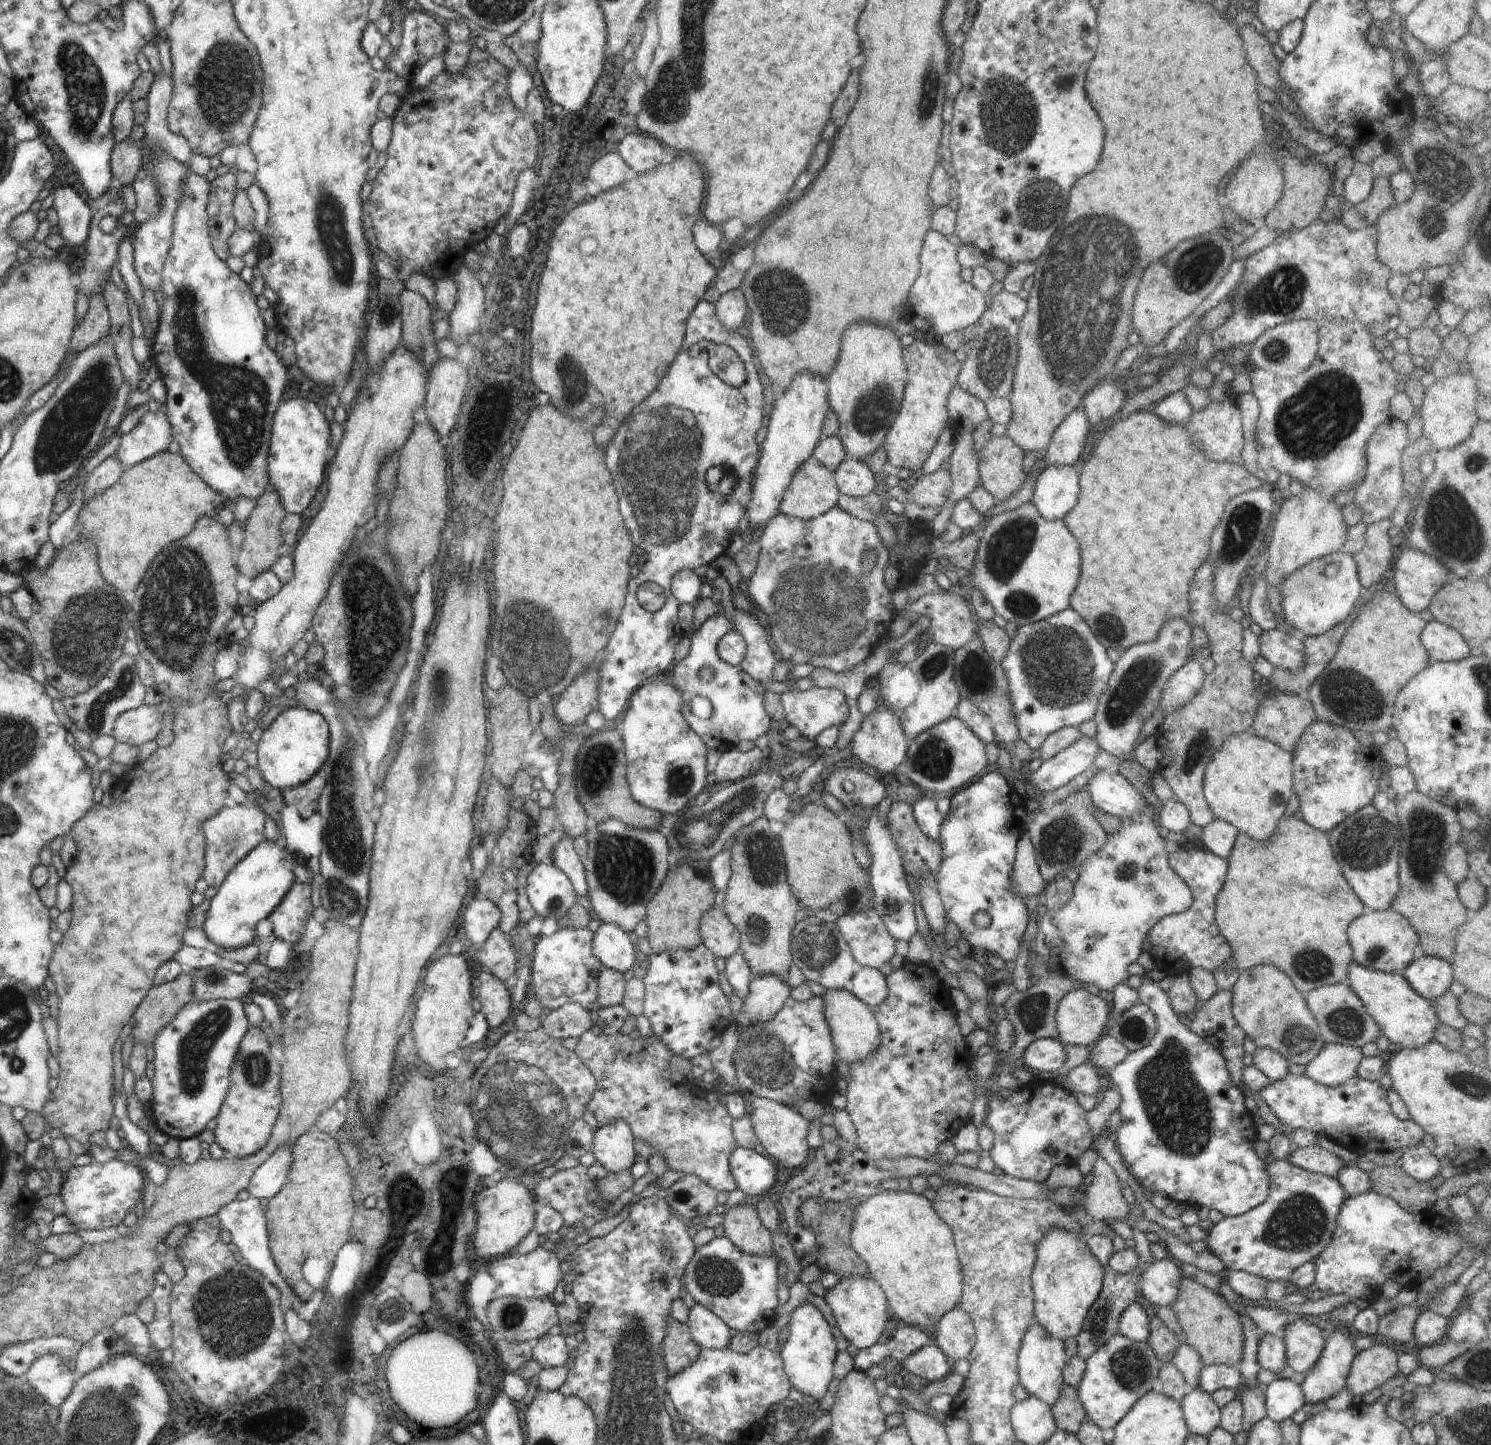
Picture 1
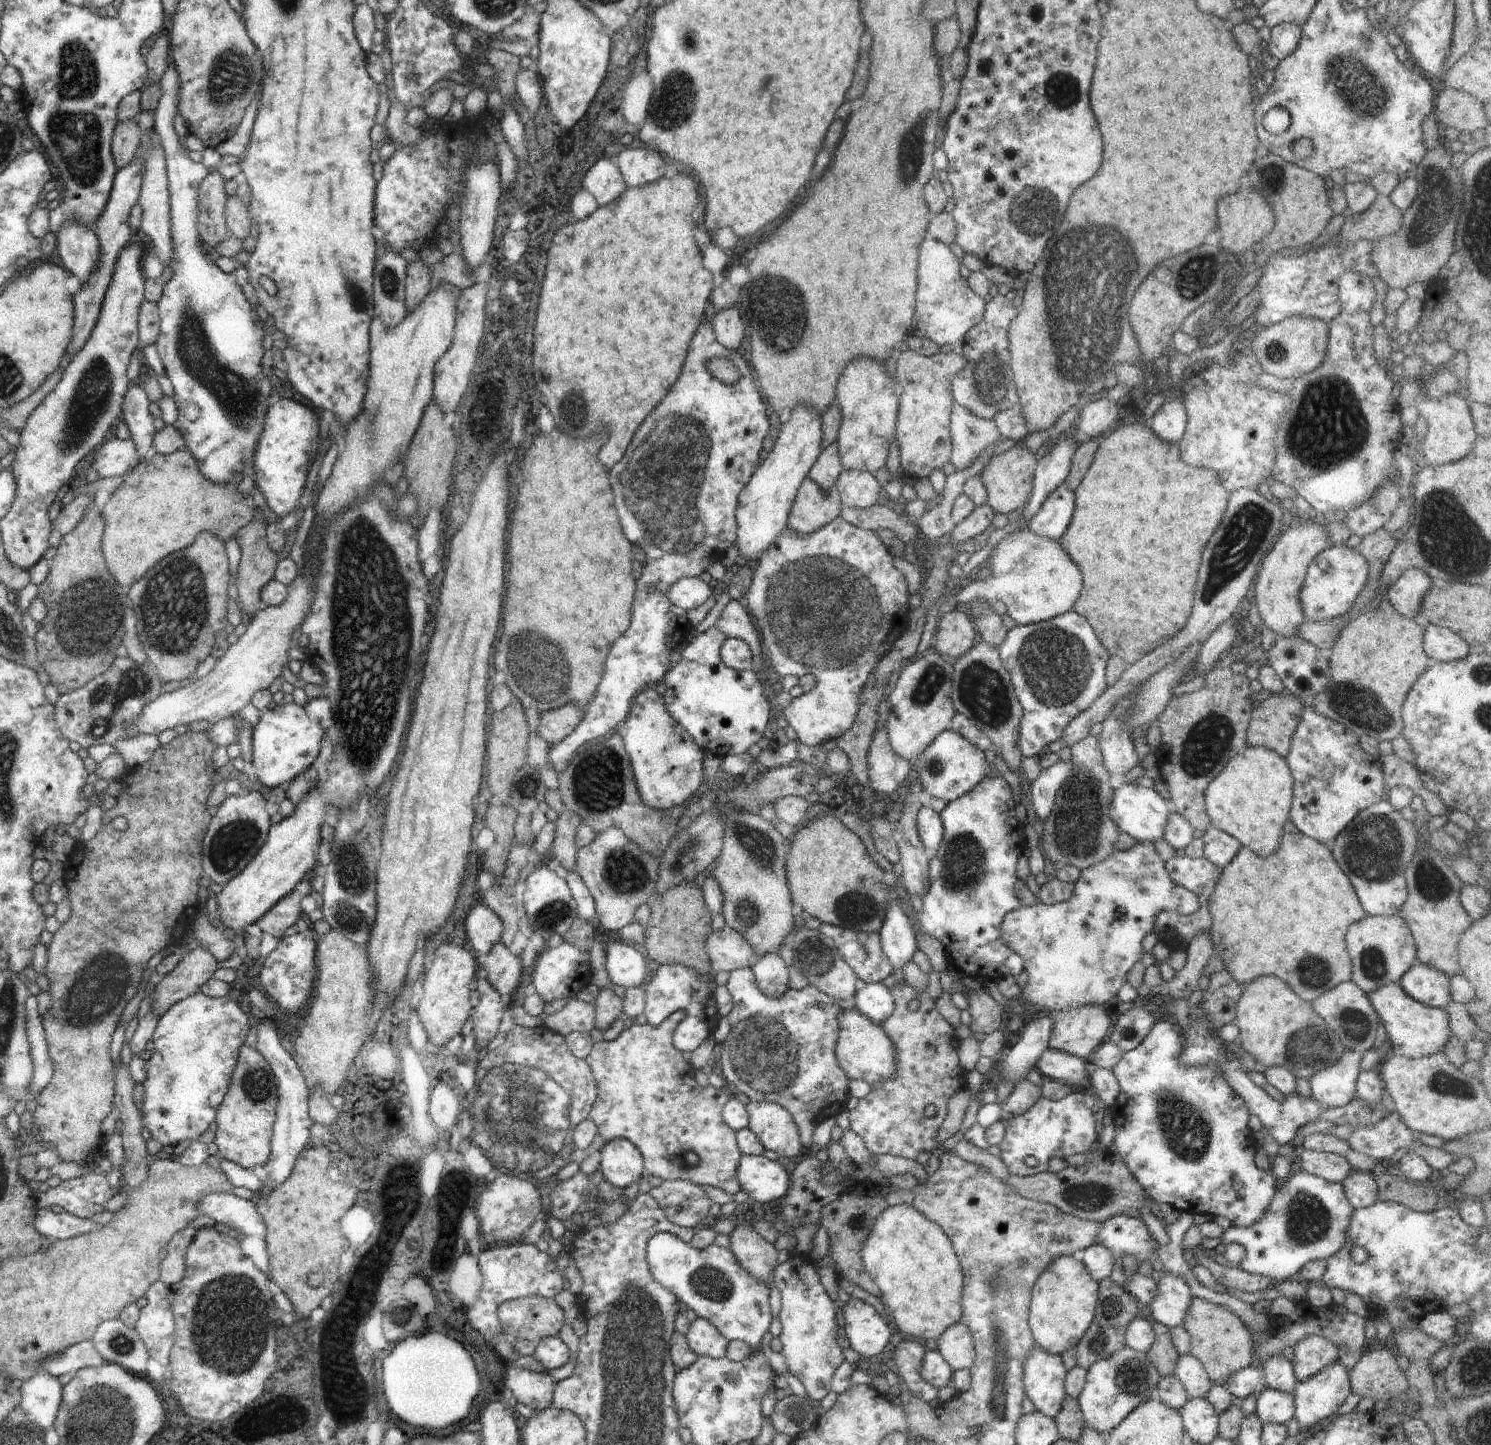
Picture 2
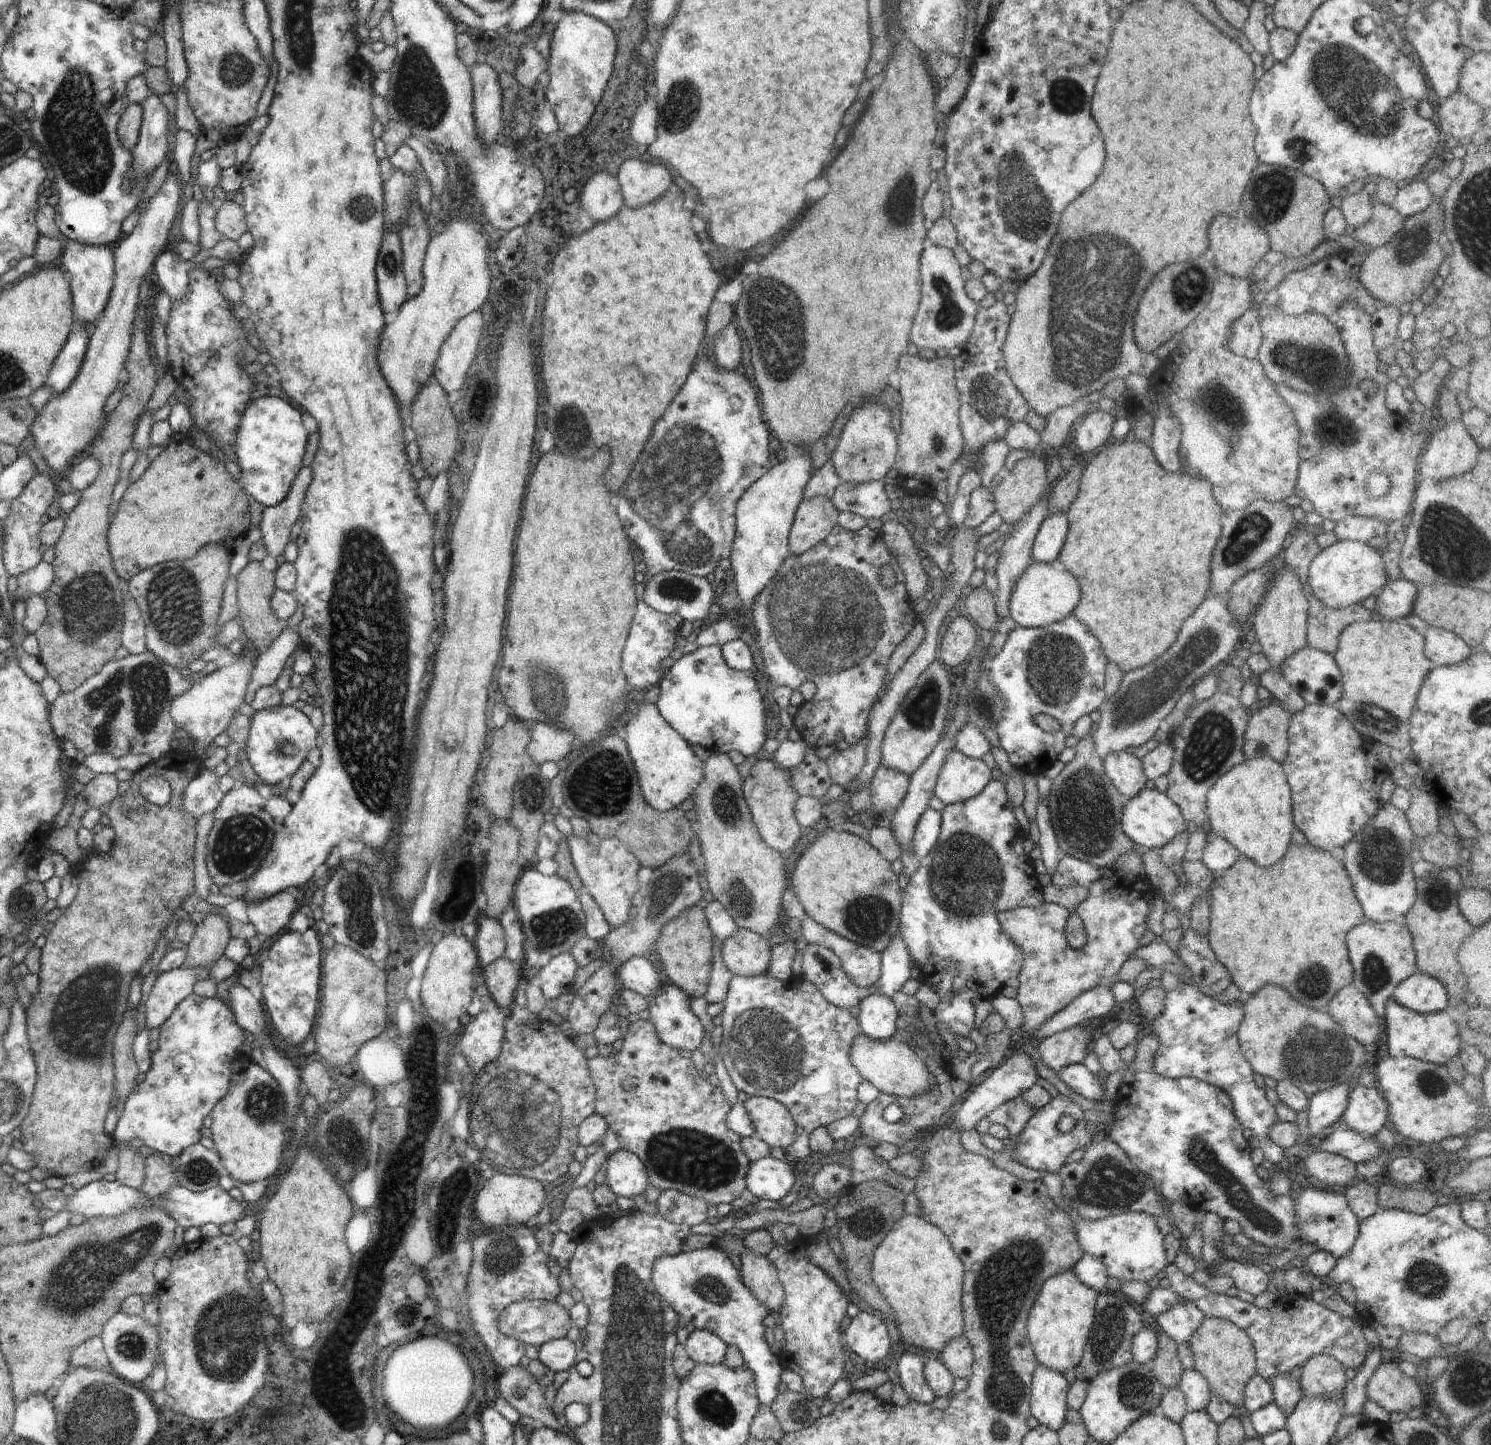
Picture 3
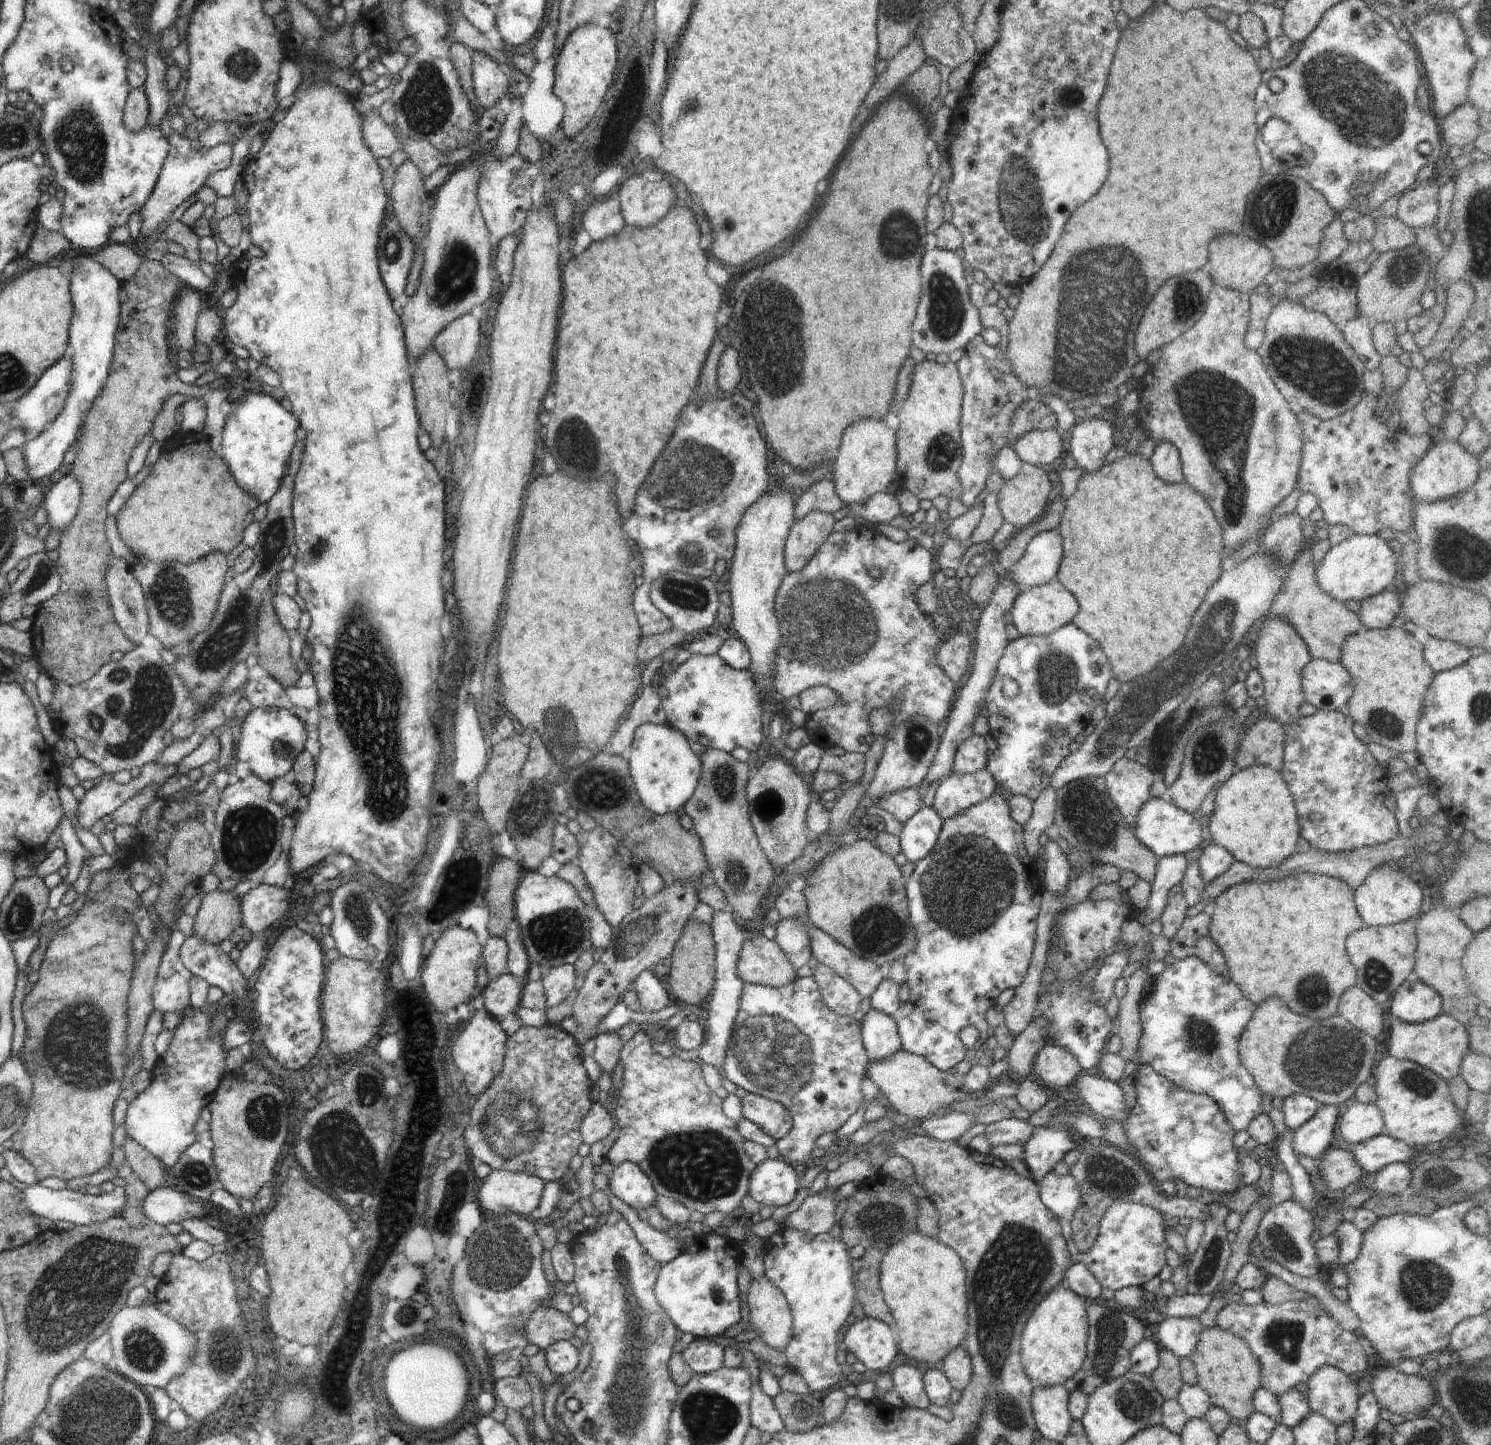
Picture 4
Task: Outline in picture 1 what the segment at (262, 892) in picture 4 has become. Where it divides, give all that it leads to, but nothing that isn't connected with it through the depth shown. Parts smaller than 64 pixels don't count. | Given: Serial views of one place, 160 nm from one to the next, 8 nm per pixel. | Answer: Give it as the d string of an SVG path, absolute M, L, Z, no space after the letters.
M294 882L286 897L268 920L273 924L273 937L288 942L298 954L302 949L299 942L305 939L305 927L311 904L311 884Z

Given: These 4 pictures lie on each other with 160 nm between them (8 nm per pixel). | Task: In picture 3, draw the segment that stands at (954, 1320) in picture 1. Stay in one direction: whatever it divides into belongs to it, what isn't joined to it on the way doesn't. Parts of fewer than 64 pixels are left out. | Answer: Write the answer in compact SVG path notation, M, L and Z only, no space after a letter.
M962 1335L950 1339L942 1349L941 1361L953 1374L954 1378L967 1378L971 1375L974 1355L967 1338Z

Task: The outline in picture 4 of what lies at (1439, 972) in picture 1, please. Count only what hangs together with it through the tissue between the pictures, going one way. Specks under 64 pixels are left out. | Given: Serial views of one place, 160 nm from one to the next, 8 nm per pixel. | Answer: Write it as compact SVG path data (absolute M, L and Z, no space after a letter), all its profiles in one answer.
M1420 979L1404 981L1393 997L1391 1014L1406 1024L1422 1024L1443 1014L1440 996Z

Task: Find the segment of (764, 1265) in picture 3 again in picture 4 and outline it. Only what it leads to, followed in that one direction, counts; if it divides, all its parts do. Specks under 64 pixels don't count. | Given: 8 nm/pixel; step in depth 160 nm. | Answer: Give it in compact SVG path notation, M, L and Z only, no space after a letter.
M762 1276L762 1278L753 1278L747 1297L750 1322L752 1323L750 1335L758 1336L766 1345L784 1352L790 1338L792 1338L793 1324L792 1312L784 1294L766 1276Z

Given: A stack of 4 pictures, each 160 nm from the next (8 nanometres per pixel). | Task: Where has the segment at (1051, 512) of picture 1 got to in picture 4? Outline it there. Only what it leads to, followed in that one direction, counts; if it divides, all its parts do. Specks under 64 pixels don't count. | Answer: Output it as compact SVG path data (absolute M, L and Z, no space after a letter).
M1058 530L1042 531L1028 542L1024 556L1016 563L1013 571L1008 574L1017 582L1019 592L1028 587L1054 583L1063 557L1063 540Z

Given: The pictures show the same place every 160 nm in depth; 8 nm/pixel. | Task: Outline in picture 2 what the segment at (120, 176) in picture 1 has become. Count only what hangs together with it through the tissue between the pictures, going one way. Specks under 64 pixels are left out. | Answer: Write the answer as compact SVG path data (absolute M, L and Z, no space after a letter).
M133 119L117 123L111 142L111 153L117 170L128 167L138 156L143 130Z

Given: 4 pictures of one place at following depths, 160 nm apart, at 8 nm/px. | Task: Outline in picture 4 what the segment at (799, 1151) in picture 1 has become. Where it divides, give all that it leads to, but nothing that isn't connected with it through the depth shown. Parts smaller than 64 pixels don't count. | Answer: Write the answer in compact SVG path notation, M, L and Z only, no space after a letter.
M749 1093L741 1099L743 1118L754 1122L766 1134L778 1141L792 1130L790 1112L772 1099Z

